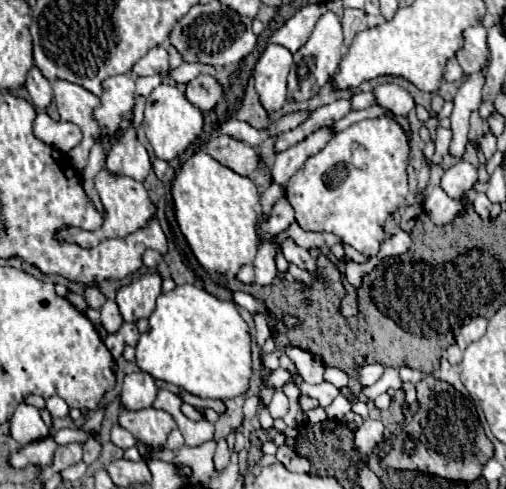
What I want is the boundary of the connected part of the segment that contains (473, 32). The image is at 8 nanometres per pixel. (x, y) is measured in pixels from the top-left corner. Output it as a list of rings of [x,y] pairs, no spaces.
[[[476,24],[476,26],[470,26],[462,32],[462,48],[456,52],[456,58],[464,70],[464,74],[472,74],[476,70],[480,70],[486,62],[486,54],[488,54],[488,48],[486,48],[486,28]]]

